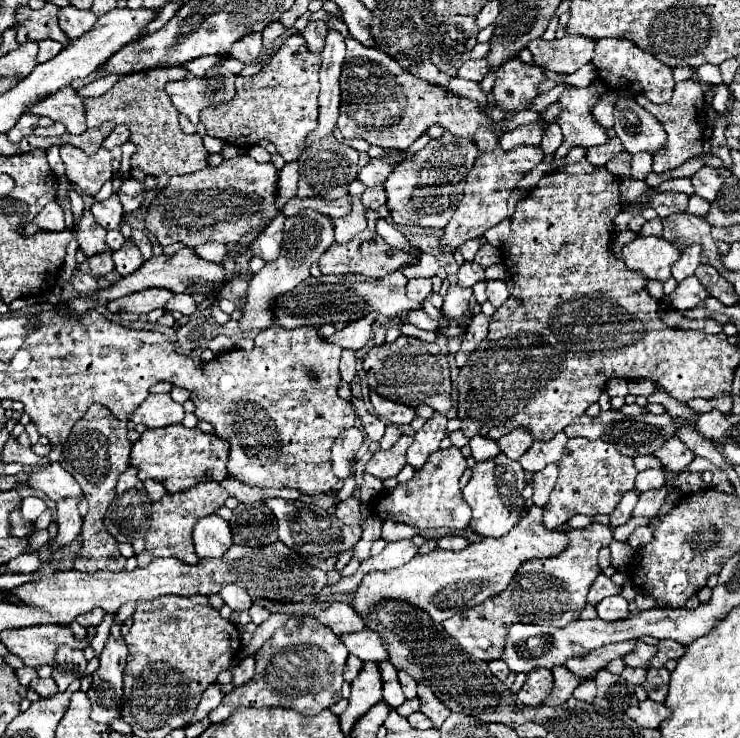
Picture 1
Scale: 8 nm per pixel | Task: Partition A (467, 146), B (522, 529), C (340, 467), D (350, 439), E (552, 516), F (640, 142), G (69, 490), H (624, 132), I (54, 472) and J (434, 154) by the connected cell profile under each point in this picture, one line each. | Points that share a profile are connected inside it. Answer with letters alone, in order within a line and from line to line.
A J
B
C D
E
F H
G I

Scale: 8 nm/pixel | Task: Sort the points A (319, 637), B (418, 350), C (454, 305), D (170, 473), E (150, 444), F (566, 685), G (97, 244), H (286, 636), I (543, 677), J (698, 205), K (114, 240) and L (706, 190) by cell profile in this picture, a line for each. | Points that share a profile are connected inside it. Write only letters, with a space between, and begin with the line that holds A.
A H
B
C
D E
F
G
I
J
K
L

